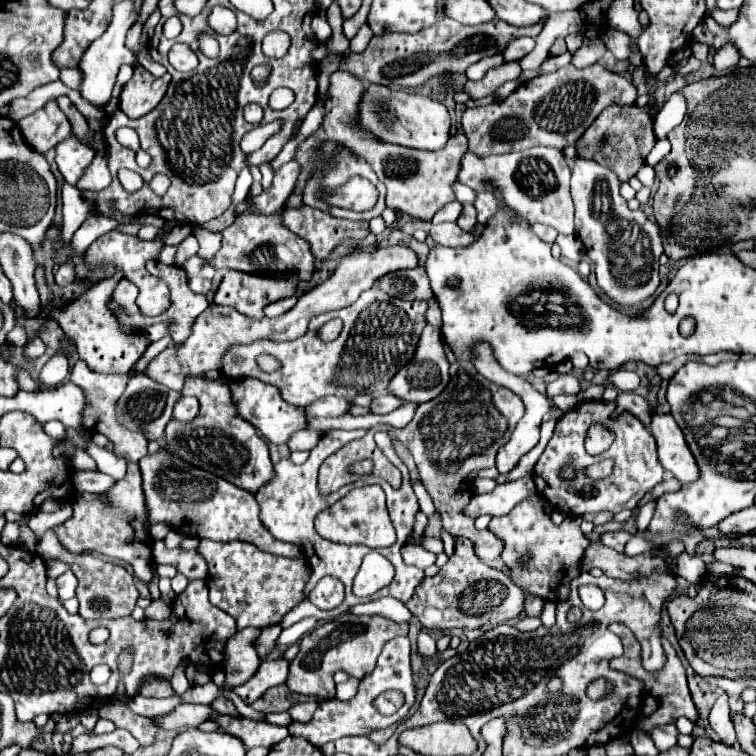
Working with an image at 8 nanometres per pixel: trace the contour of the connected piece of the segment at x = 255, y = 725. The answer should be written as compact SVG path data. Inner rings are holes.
M212 716L214 722L220 724L220 730L240 738L246 748L254 746L274 746L282 738L288 736L288 728L274 726L268 722L254 722L250 718L234 718L234 716Z

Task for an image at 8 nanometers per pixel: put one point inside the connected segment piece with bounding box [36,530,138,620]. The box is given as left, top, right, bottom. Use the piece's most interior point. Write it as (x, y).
(104, 591)

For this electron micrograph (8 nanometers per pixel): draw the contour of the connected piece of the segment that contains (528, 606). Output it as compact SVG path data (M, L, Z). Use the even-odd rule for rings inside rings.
M524 592L524 600L526 600L526 602L524 602L526 614L530 614L530 616L540 616L540 610L542 610L542 598Z

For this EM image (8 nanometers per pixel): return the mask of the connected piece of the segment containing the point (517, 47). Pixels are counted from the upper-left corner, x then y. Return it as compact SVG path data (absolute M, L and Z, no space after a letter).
M522 36L522 38L510 40L508 46L502 50L502 54L504 54L504 58L510 62L510 60L520 60L520 58L524 58L528 52L532 52L532 48L534 48L534 38Z

